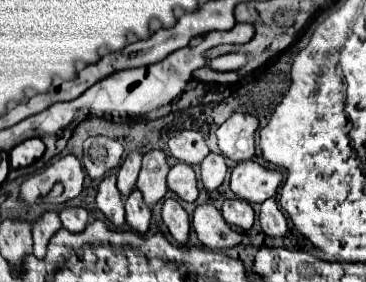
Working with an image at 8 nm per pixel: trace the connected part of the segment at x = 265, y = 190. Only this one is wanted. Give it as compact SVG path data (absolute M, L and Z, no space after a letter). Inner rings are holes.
M249 159L239 163L231 173L231 191L247 203L263 203L273 197L283 181L283 175L275 169L265 169L257 161Z

